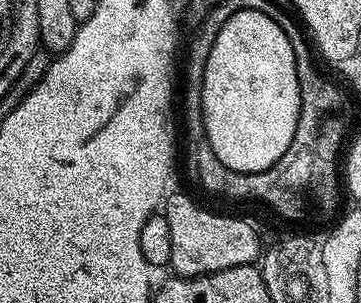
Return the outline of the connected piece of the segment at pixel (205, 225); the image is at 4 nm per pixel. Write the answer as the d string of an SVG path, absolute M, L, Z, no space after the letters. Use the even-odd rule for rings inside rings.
M171 191L164 200L168 234L172 234L169 267L180 276L206 276L209 272L228 270L232 266L254 264L259 259L258 232L238 216L221 216L201 208L190 196Z

